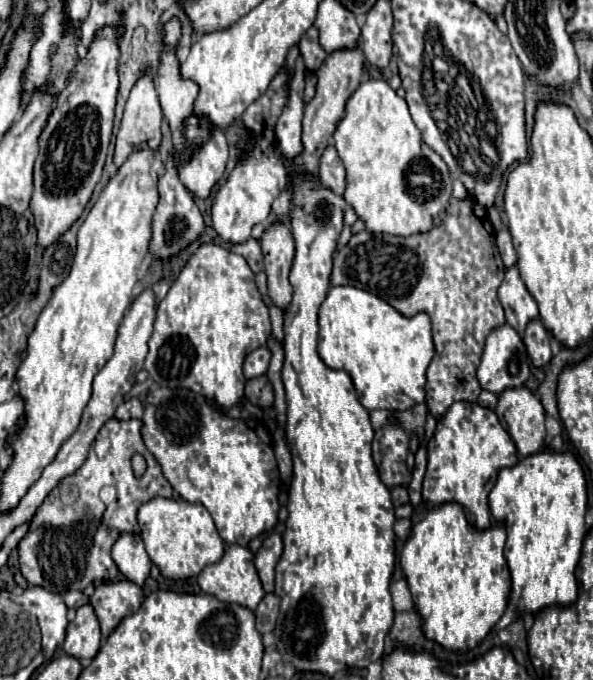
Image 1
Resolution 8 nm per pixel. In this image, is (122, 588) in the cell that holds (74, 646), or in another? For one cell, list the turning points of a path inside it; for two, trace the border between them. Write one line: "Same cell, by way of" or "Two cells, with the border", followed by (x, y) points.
Two cells, with the border (88, 601), (93, 606), (93, 609), (97, 614), (103, 639)

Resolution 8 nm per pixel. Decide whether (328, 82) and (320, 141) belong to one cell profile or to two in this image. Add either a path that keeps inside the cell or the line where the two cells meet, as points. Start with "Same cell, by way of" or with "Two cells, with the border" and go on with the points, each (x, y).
Same cell, by way of (324, 108)

